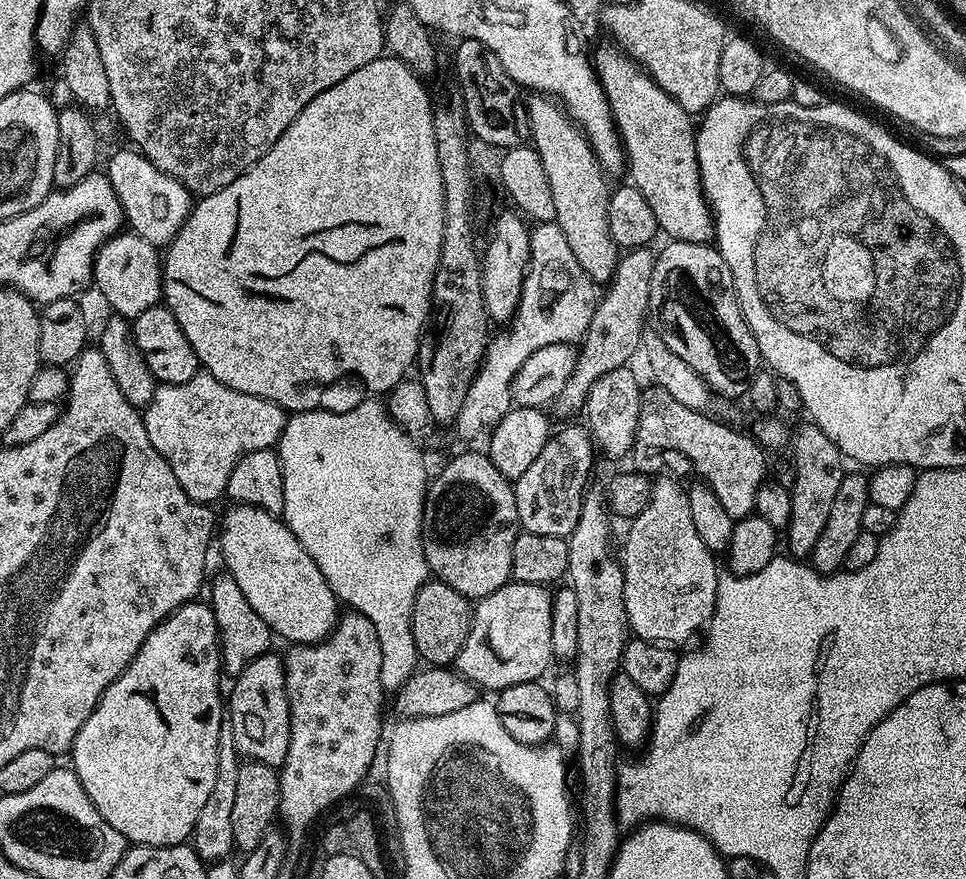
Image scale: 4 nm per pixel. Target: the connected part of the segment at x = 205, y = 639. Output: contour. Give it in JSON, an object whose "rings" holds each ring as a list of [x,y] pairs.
{"rings":[[[193,602],[190,604],[183,604],[178,610],[174,610],[163,620],[162,623],[154,629],[151,634],[146,638],[146,642],[142,642],[142,646],[138,650],[138,654],[134,654],[134,658],[126,666],[126,670],[122,670],[122,674],[118,679],[113,682],[109,688],[102,694],[102,698],[94,706],[94,710],[90,714],[90,718],[86,718],[86,722],[82,726],[82,730],[78,730],[78,734],[74,738],[70,749],[70,767],[73,772],[76,773],[78,782],[82,782],[82,790],[86,790],[86,794],[90,798],[90,802],[94,802],[94,806],[98,810],[98,814],[102,814],[102,818],[106,818],[106,822],[110,822],[110,826],[114,826],[114,830],[118,830],[118,834],[122,834],[125,841],[131,842],[133,845],[137,844],[149,844],[157,848],[158,846],[170,846],[171,844],[185,843],[191,837],[192,831],[196,828],[198,822],[198,813],[201,812],[203,804],[206,802],[206,798],[210,798],[210,789],[214,786],[214,778],[218,774],[218,734],[220,733],[220,727],[222,722],[226,718],[226,704],[222,699],[222,692],[220,696],[220,676],[222,677],[222,665],[220,663],[220,632],[216,629],[216,619],[212,613],[211,603]]]}

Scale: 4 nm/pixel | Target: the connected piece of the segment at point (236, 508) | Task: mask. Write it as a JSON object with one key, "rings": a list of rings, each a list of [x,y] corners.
{"rings":[[[249,504],[231,505],[232,509],[224,516],[224,521],[218,524],[218,548],[224,559],[227,575],[238,582],[242,595],[250,601],[250,606],[258,613],[258,618],[266,622],[266,626],[273,633],[276,632],[282,639],[292,644],[316,644],[331,636],[338,619],[338,601],[334,590],[326,582],[322,570],[314,566],[314,558],[306,554],[302,542],[294,538],[294,534],[279,515],[255,508]]]}

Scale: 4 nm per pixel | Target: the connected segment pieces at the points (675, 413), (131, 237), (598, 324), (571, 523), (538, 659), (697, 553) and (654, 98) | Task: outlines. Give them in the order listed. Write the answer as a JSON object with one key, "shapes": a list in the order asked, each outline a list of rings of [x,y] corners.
{"shapes":[[[[651,386],[640,394],[640,417],[636,431],[637,453],[647,448],[661,448],[664,452],[681,452],[692,463],[697,477],[702,478],[710,490],[718,494],[718,502],[730,514],[733,521],[751,516],[756,510],[758,486],[766,479],[768,464],[764,461],[765,449],[751,435],[739,432],[720,420],[711,420],[711,415],[690,410],[682,402],[670,398],[666,390]]],[[[131,230],[111,236],[96,253],[96,264],[92,268],[94,288],[104,295],[106,303],[117,316],[134,318],[161,303],[164,291],[162,256],[157,245],[146,242],[146,238]]],[[[645,246],[625,251],[612,279],[597,299],[594,318],[590,318],[588,333],[578,348],[574,374],[570,374],[566,386],[562,386],[562,394],[558,394],[554,401],[554,408],[562,415],[568,416],[576,411],[579,413],[588,400],[592,384],[598,382],[602,374],[625,367],[628,359],[641,351],[646,321],[649,319],[650,278],[654,274],[657,257],[657,253],[652,250]]],[[[568,426],[549,437],[534,462],[522,477],[513,483],[515,505],[521,529],[532,534],[565,538],[572,535],[578,524],[588,478],[596,455],[594,442],[585,427]]],[[[503,584],[494,594],[483,596],[475,605],[472,613],[472,625],[466,642],[462,642],[462,650],[458,650],[454,661],[455,671],[466,677],[477,689],[493,688],[499,690],[518,686],[522,682],[536,682],[540,675],[554,664],[552,647],[550,646],[550,630],[552,629],[552,592],[543,584]]],[[[662,476],[653,481],[651,490],[651,502],[642,510],[640,515],[636,516],[630,522],[629,532],[626,536],[624,544],[624,556],[622,552],[622,563],[624,565],[624,582],[623,582],[623,597],[625,599],[627,620],[629,631],[641,640],[654,641],[656,643],[679,644],[678,642],[686,641],[696,630],[700,631],[707,625],[712,618],[713,611],[716,609],[717,598],[717,582],[720,577],[720,570],[716,568],[717,560],[715,555],[709,550],[705,542],[698,535],[698,530],[695,529],[694,522],[691,521],[691,513],[687,491],[672,478]]],[[[616,46],[611,47],[600,48],[597,52],[595,49],[594,67],[600,78],[602,90],[608,99],[620,140],[624,144],[627,175],[632,175],[629,176],[631,183],[636,185],[642,198],[646,198],[650,210],[654,210],[656,227],[663,235],[665,232],[672,240],[707,244],[713,239],[714,225],[712,210],[708,206],[708,200],[704,197],[704,188],[700,184],[693,117],[685,108],[678,106],[678,102],[670,98],[670,94],[666,94],[662,86],[652,81],[652,77],[627,52]]]]}

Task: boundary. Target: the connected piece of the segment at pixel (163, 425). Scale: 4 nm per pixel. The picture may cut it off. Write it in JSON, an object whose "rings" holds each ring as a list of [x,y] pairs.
{"rings":[[[203,370],[190,382],[159,385],[142,415],[154,450],[170,462],[178,486],[192,500],[207,505],[227,493],[230,474],[241,456],[279,445],[289,417],[282,406],[254,394],[230,390]]]}

